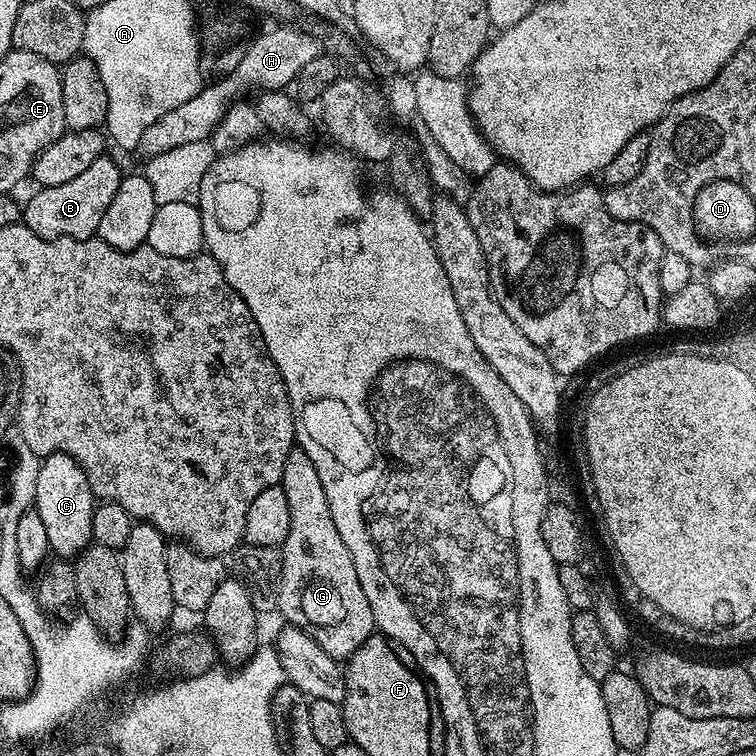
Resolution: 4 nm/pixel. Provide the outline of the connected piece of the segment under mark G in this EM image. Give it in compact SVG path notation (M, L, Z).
M304 452L289 454L280 484L286 490L286 502L290 502L290 534L282 545L279 615L284 615L291 627L301 628L333 660L347 661L376 628L370 602L358 582L358 570L354 570L354 558L334 526L318 470Z

